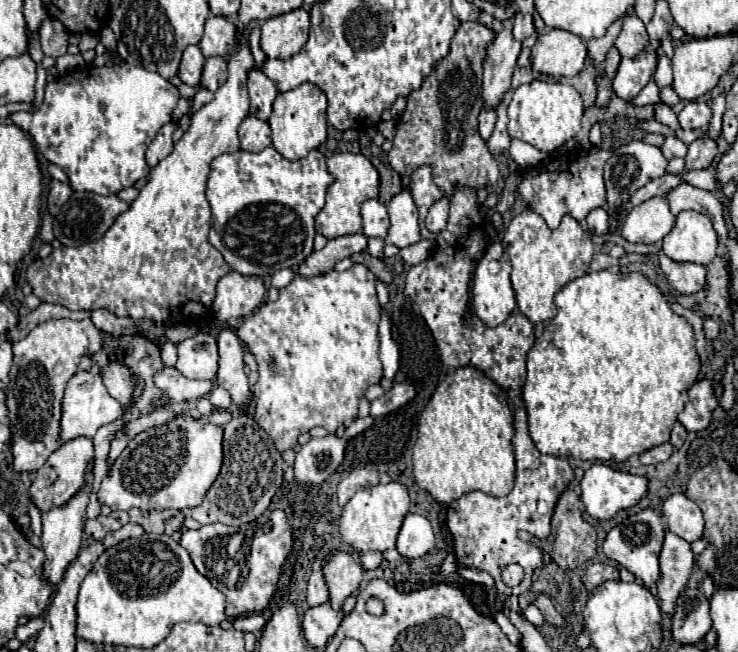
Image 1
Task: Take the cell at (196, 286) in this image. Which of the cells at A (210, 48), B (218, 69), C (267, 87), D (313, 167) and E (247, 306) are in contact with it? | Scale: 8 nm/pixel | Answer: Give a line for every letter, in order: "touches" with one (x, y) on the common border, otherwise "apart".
A: touches (236, 48)
B: touches (226, 76)
C: touches (247, 90)
D: touches (211, 211)
E: touches (215, 288)

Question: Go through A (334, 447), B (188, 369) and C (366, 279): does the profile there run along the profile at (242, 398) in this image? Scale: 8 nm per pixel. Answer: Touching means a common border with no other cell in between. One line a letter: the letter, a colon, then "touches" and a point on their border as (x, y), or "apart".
A: apart
B: touches (217, 357)
C: touches (239, 338)

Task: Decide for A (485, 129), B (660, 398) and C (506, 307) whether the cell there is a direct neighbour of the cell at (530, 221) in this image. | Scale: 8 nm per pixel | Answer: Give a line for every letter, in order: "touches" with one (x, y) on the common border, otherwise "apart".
A: apart
B: touches (558, 291)
C: touches (509, 273)

